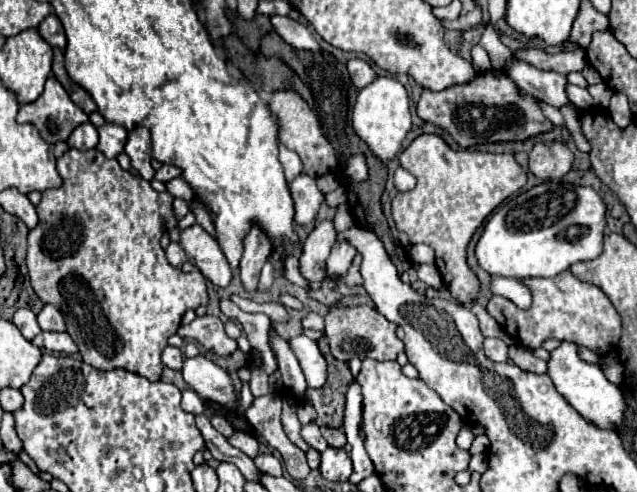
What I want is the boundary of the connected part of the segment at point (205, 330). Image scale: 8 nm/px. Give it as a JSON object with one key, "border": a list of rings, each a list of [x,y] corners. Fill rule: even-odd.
{"border":[[[202,316],[186,326],[180,326],[178,336],[196,338],[206,350],[210,350],[218,356],[230,356],[238,348],[236,340],[226,336],[224,324],[216,316]]]}

